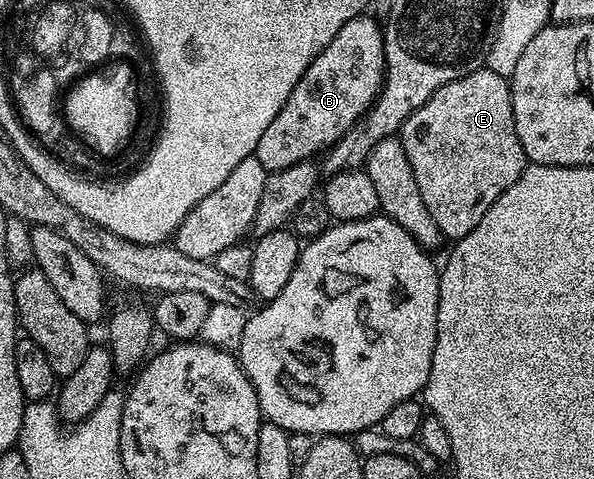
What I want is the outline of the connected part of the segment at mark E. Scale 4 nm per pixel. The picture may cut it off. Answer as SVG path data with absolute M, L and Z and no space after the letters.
M485 67L472 71L460 79L452 79L452 83L444 83L444 87L440 87L440 91L436 91L430 96L428 103L424 103L424 107L408 115L400 136L404 143L404 155L408 155L408 163L412 163L412 175L416 175L416 187L420 187L420 195L424 198L428 212L432 214L432 219L436 219L436 227L440 227L443 238L446 239L457 239L472 232L480 223L480 219L484 219L484 211L488 211L488 207L492 207L492 203L496 203L496 199L500 199L500 195L504 195L504 191L508 191L508 187L512 187L516 179L520 179L522 170L528 164L524 147L520 147L520 139L516 139L516 123L512 115L509 80Z

